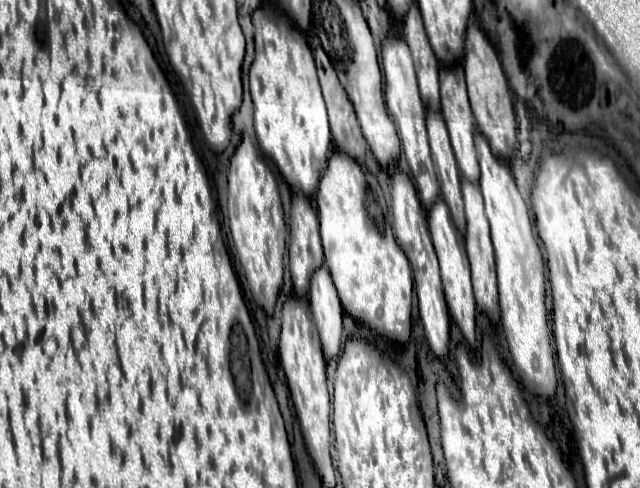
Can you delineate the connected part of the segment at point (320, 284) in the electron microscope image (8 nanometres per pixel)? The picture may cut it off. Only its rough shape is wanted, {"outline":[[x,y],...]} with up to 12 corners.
{"outline":[[331,273],[311,275],[309,303],[325,357],[339,355],[343,307]]}

